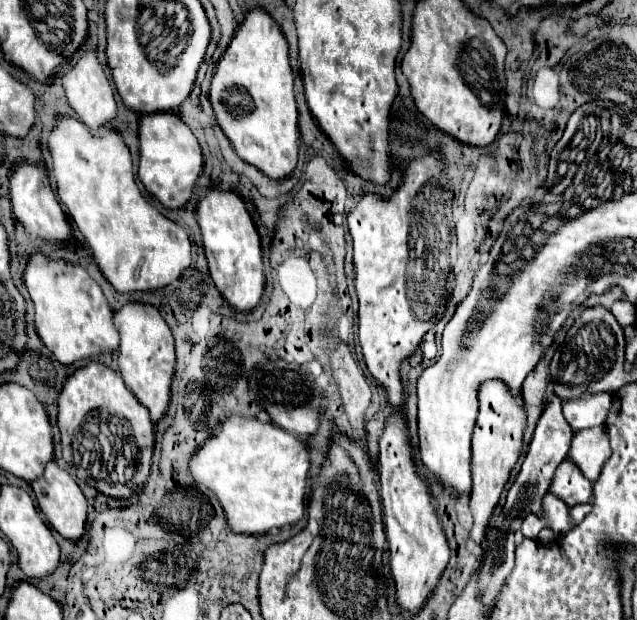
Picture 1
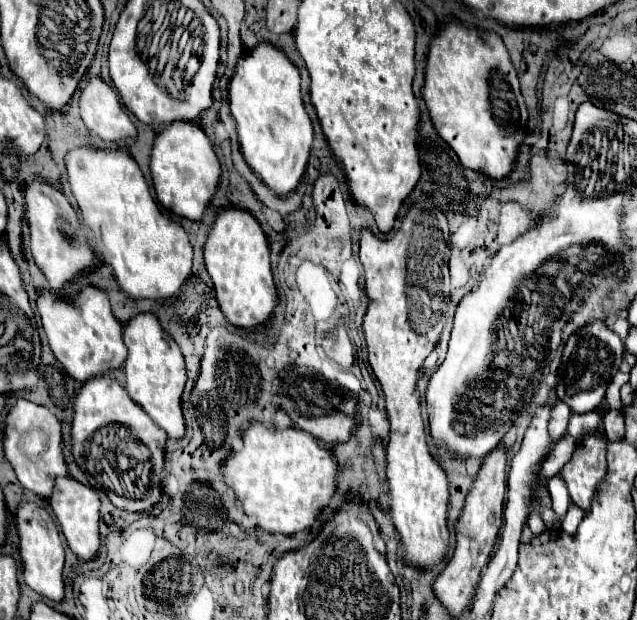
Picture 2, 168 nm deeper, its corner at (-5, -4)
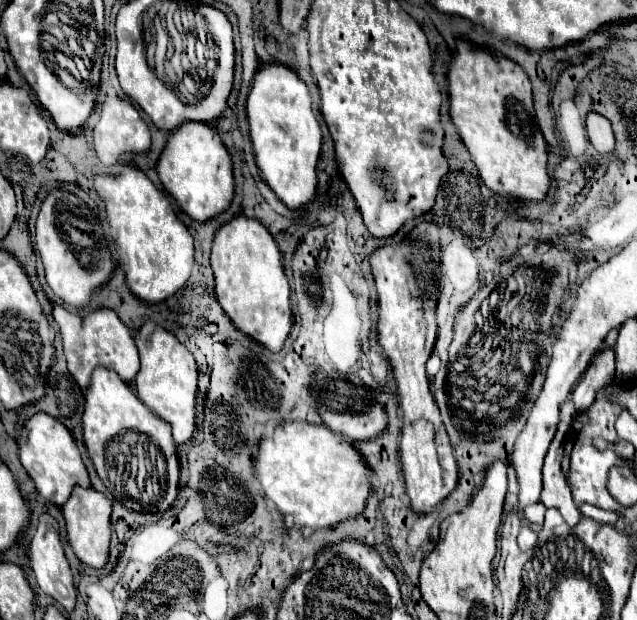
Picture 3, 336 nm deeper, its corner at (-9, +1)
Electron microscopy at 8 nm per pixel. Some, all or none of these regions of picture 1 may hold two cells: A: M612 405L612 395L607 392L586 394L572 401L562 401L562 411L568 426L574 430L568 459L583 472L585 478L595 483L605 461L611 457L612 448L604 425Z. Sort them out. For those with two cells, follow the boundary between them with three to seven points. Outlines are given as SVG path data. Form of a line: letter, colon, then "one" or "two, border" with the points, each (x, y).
A: two, border (603, 426), (596, 425), (574, 432)

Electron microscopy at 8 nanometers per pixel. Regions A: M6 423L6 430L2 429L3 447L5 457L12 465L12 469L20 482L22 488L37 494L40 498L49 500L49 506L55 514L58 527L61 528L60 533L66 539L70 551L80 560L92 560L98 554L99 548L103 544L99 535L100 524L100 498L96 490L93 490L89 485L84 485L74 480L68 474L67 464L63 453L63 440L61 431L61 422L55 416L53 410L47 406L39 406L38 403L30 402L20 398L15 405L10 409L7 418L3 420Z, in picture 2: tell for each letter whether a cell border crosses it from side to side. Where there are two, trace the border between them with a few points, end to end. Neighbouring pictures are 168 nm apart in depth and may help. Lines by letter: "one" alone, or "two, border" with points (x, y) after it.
A: two, border (69, 477), (60, 476), (54, 482), (49, 499)

